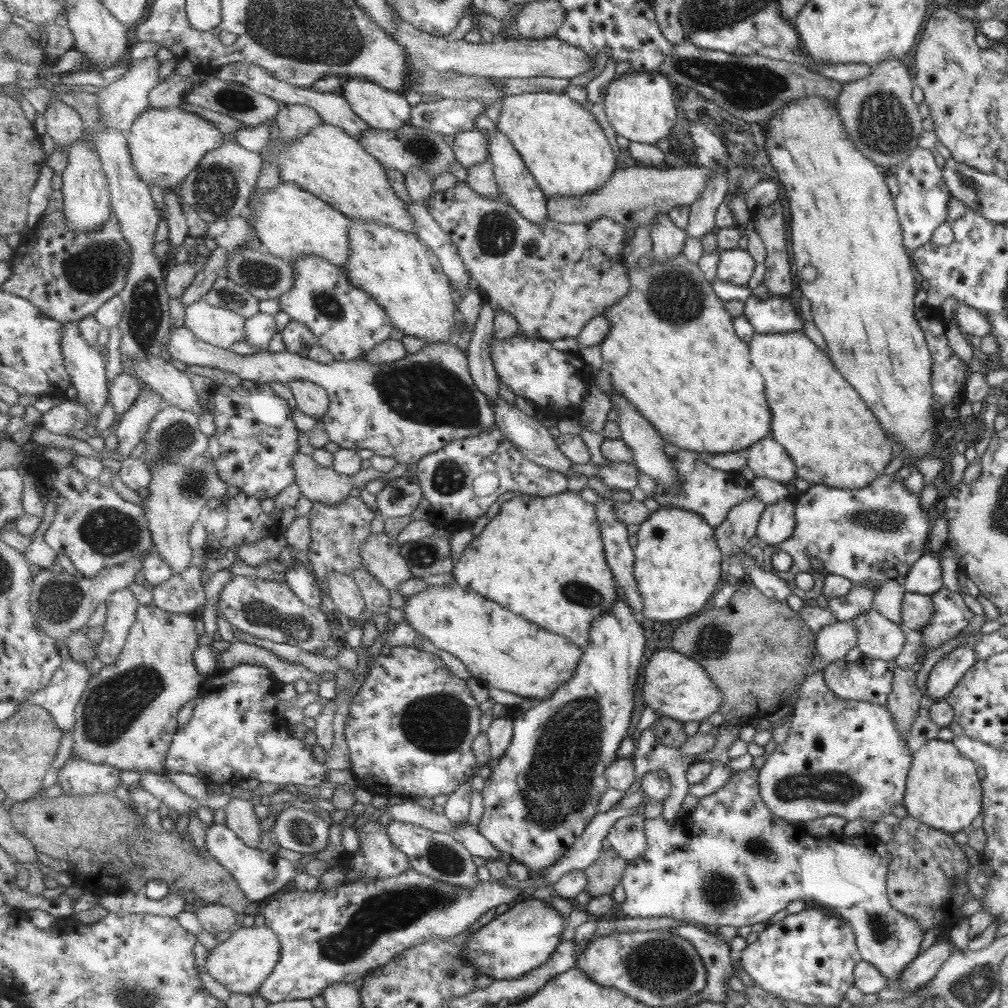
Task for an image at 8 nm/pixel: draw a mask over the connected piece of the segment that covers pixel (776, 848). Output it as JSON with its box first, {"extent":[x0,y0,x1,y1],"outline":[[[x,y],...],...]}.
{"extent":[622,767,923,988],"outline":[[[755,767],[734,771],[722,788],[700,799],[690,816],[672,823],[661,815],[648,819],[646,823],[650,848],[644,858],[629,863],[623,879],[627,897],[622,907],[628,917],[667,917],[704,928],[735,926],[739,929],[764,923],[764,920],[786,909],[792,901],[808,900],[824,904],[824,911],[851,926],[861,958],[880,970],[888,979],[890,988],[896,988],[896,981],[902,978],[902,969],[920,954],[923,934],[918,924],[889,904],[887,867],[890,852],[885,844],[873,838],[824,841],[806,833],[802,825],[792,825],[790,821],[776,816],[760,794],[759,770]]]}

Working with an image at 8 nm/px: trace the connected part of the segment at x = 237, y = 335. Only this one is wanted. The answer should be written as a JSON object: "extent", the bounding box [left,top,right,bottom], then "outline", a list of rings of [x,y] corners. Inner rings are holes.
{"extent":[186,298,248,349],"outline":[[[206,298],[187,306],[186,327],[206,342],[228,349],[248,340],[244,315],[208,302]]]}

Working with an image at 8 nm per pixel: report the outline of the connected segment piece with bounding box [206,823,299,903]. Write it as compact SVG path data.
M213 824L207 831L207 848L208 852L215 858L218 858L227 870L232 871L236 879L240 882L249 900L252 903L270 898L270 896L278 895L286 888L287 884L294 881L299 875L298 863L299 861L288 860L282 858L277 853L272 854L267 849L260 849L250 846L244 839L227 824Z

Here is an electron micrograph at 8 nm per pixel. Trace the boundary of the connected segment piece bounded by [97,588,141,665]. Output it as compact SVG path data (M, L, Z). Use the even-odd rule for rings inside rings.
M130 588L114 592L106 603L109 617L104 626L105 636L97 651L105 665L112 665L120 659L120 653L136 624L141 605L136 593Z

